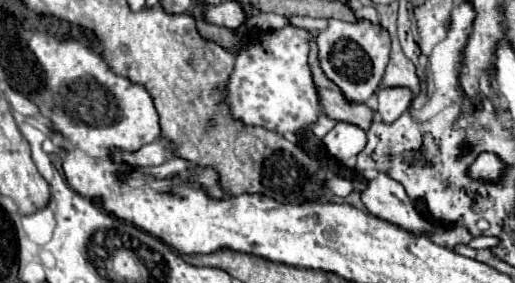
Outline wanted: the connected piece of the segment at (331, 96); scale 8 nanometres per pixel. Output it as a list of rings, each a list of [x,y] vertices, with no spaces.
[[[315,43],[309,51],[309,67],[313,71],[313,81],[317,83],[317,89],[321,91],[321,99],[325,99],[325,113],[335,121],[357,123],[363,131],[369,131],[373,111],[365,103],[355,103],[355,101],[345,99],[341,89],[331,79],[327,79],[327,75],[323,73],[319,65]]]

